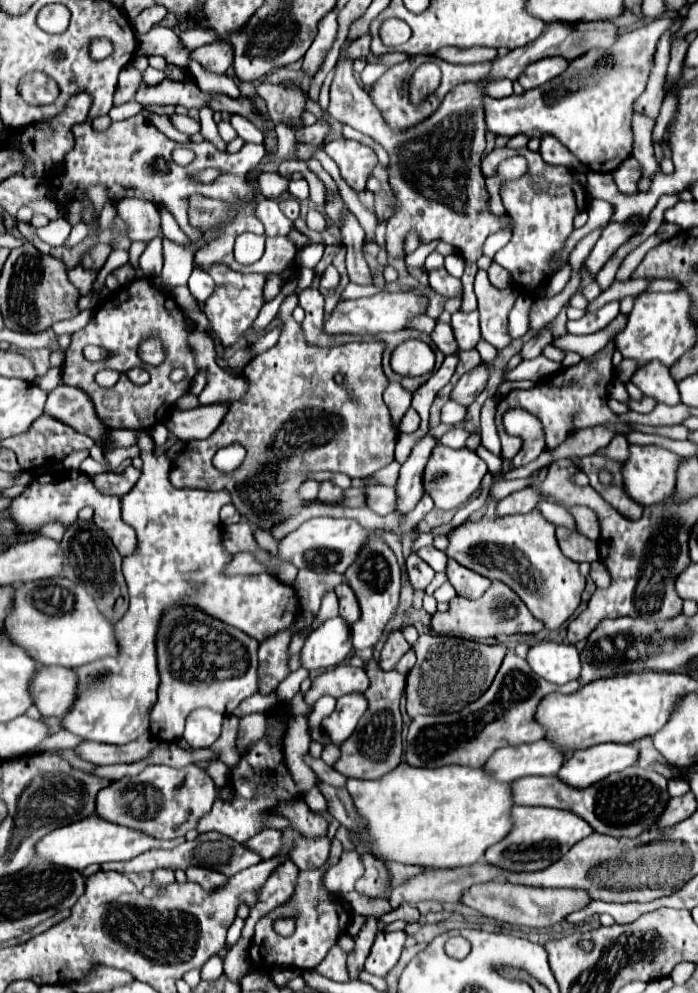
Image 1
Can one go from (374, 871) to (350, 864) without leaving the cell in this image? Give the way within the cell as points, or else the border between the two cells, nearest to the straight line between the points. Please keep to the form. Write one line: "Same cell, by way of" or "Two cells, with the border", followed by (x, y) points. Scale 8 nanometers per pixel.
Two cells, with the border (354, 889), (357, 880), (361, 878), (365, 871), (363, 861), (360, 859), (360, 857)

